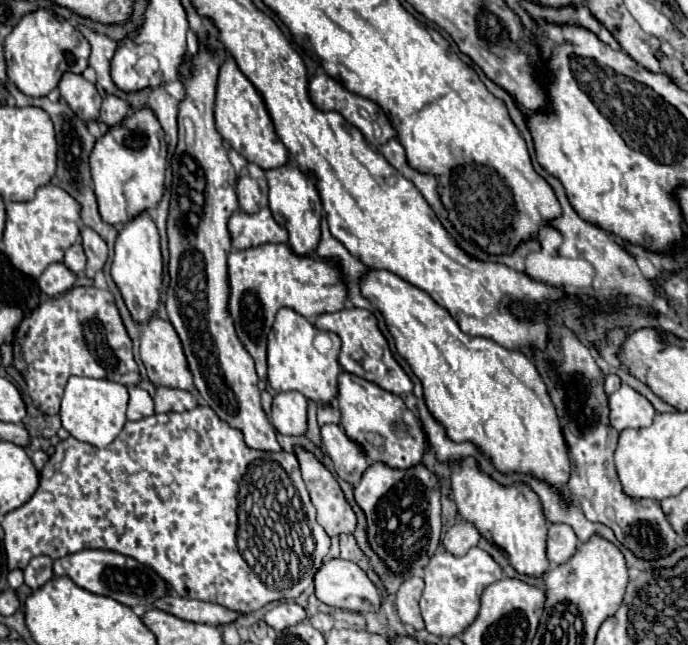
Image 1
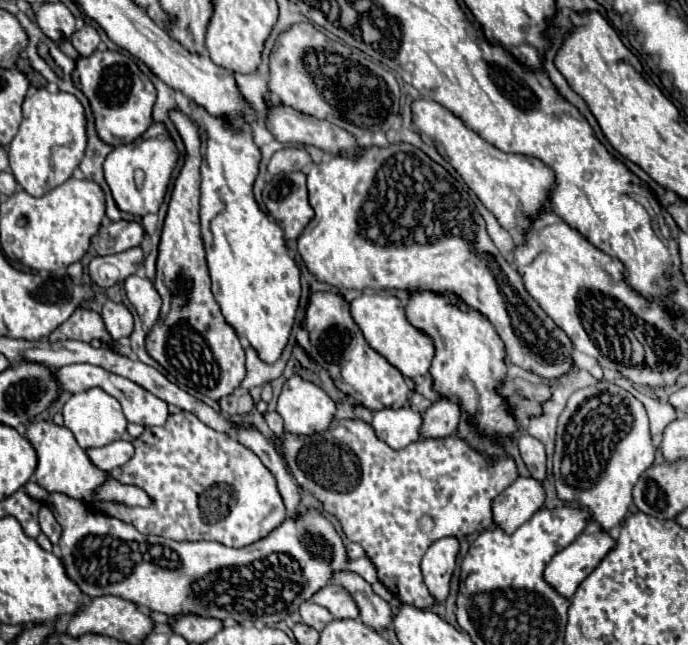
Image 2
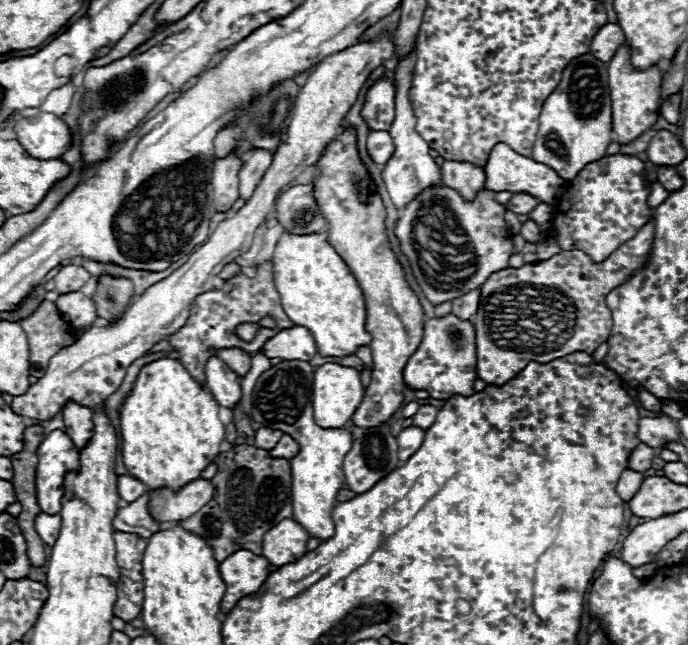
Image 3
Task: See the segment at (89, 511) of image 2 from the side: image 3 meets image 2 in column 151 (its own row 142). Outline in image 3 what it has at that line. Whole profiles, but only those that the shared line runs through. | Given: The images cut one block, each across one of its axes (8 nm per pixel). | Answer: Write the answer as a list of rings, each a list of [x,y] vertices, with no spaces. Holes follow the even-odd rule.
[[[582,54],[580,58],[574,58],[564,70],[562,80],[556,86],[556,90],[544,100],[542,112],[540,112],[540,126],[536,144],[532,150],[532,160],[542,162],[558,172],[562,180],[572,180],[586,164],[600,160],[606,154],[608,144],[612,142],[612,102],[610,102],[610,88],[608,88],[608,64],[600,62],[596,56]]]

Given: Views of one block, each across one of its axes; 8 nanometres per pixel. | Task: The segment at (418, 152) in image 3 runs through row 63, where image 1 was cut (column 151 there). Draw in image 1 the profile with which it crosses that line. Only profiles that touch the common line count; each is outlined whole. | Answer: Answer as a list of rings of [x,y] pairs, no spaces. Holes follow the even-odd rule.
[[[130,386],[128,392],[130,392],[128,420],[142,420],[142,418],[154,414],[154,404],[146,390],[142,390],[140,386]]]

